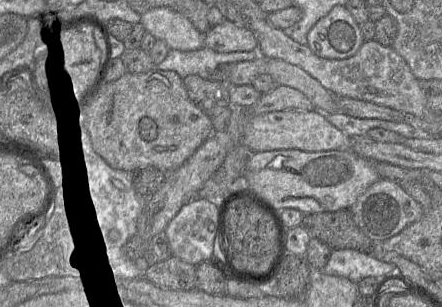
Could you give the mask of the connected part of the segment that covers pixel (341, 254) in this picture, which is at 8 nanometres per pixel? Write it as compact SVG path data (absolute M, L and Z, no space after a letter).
M332 249L322 271L327 275L345 277L358 283L366 277L387 277L401 274L396 266L376 258L373 254L353 249Z

